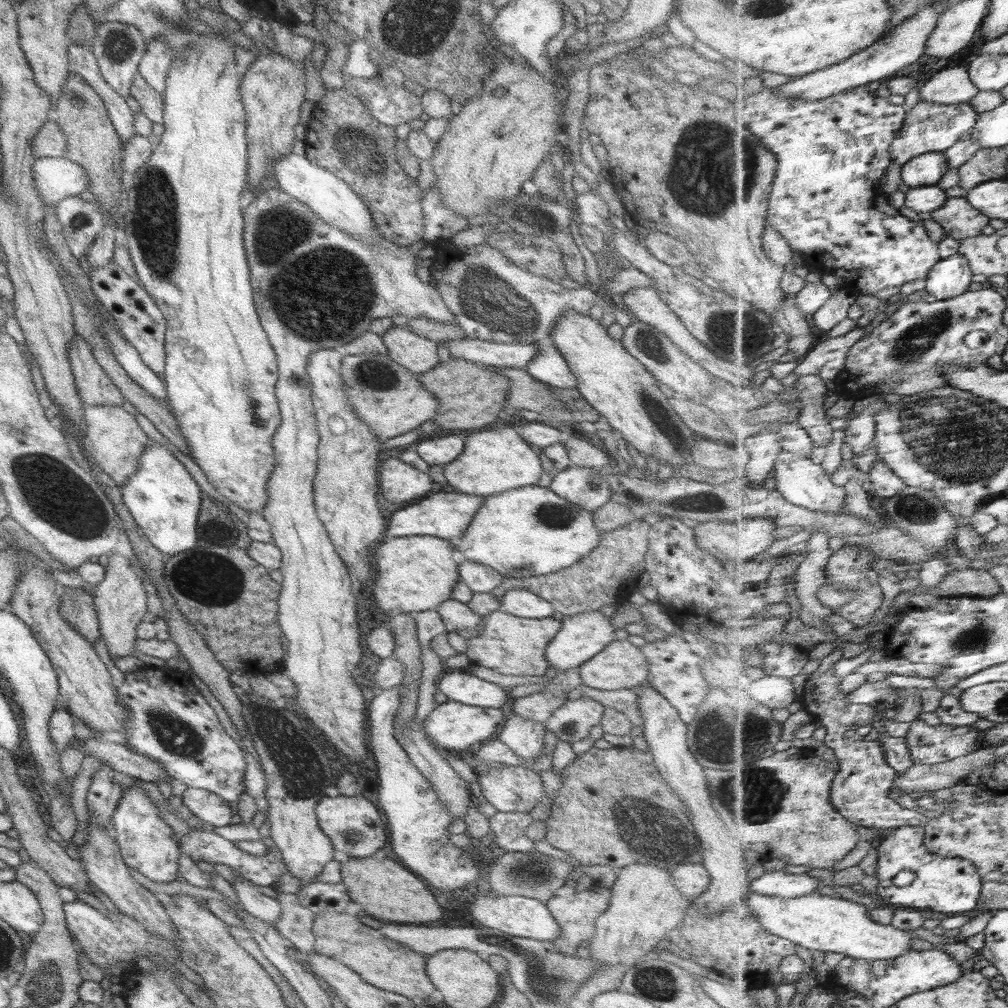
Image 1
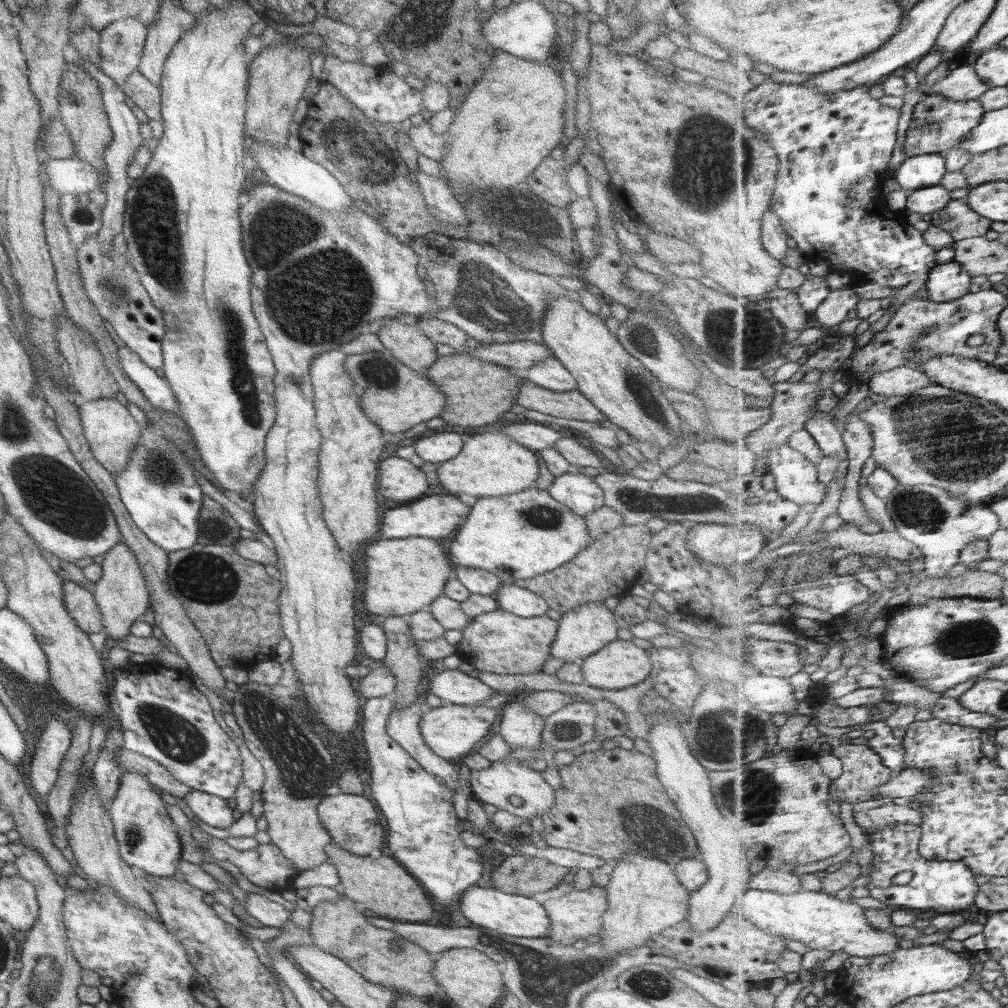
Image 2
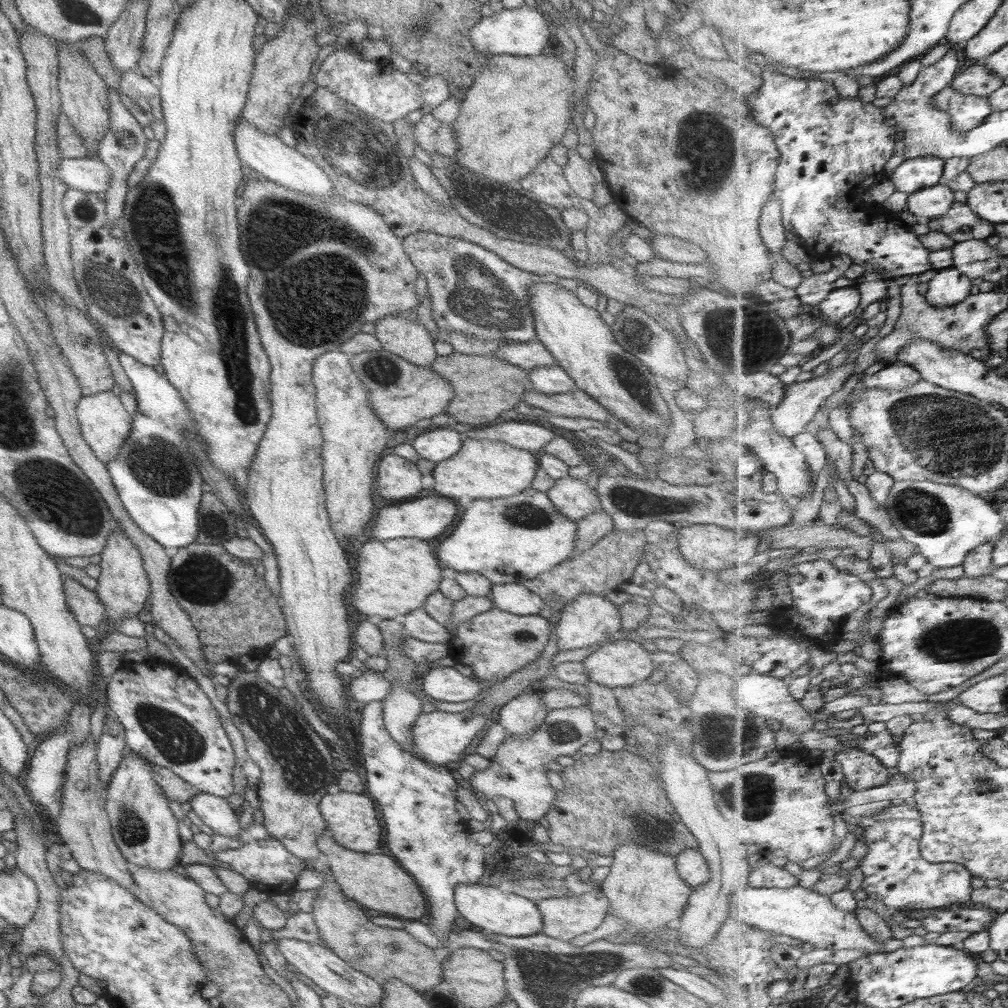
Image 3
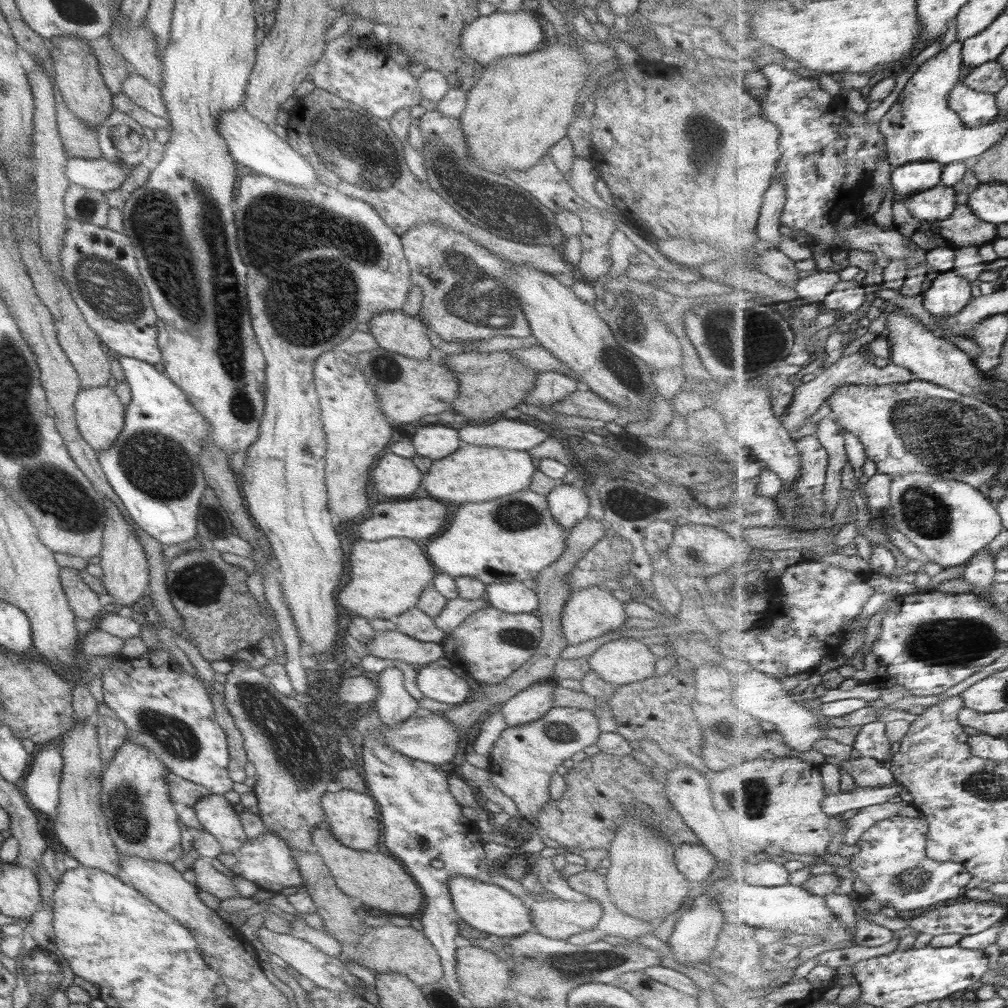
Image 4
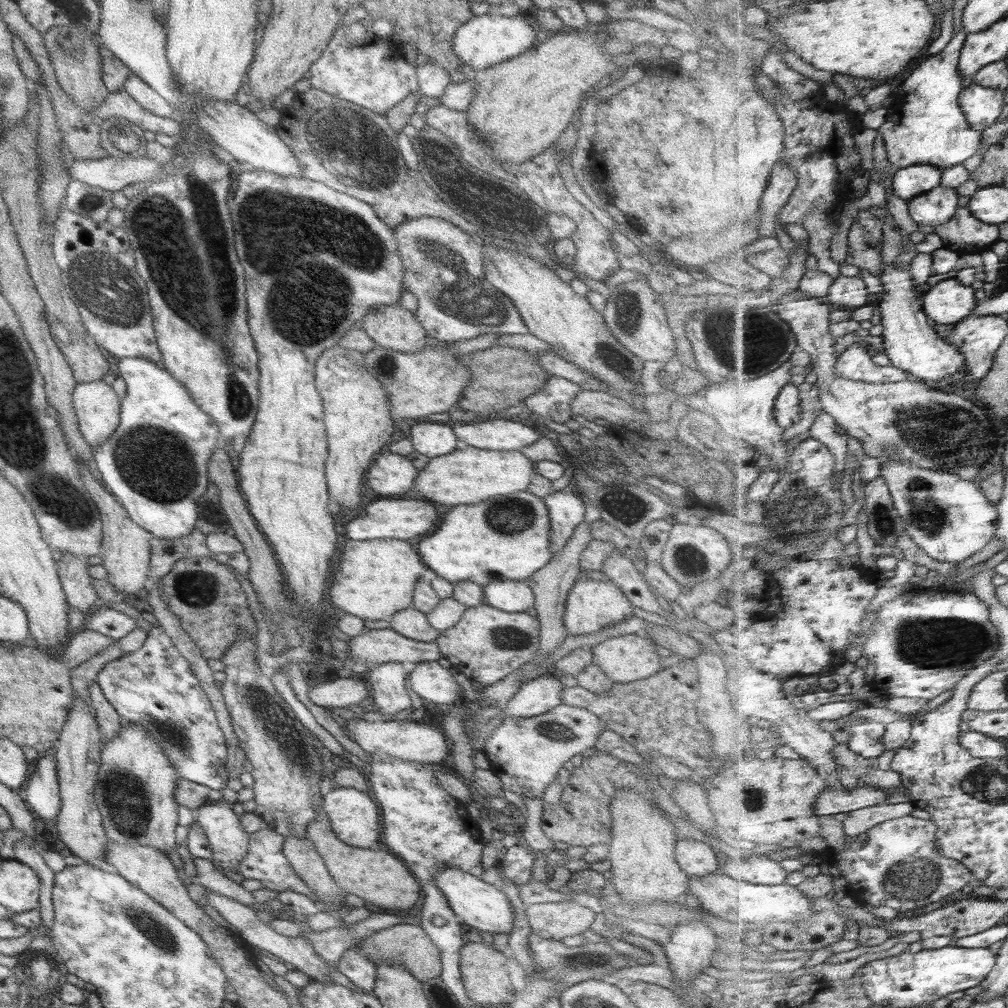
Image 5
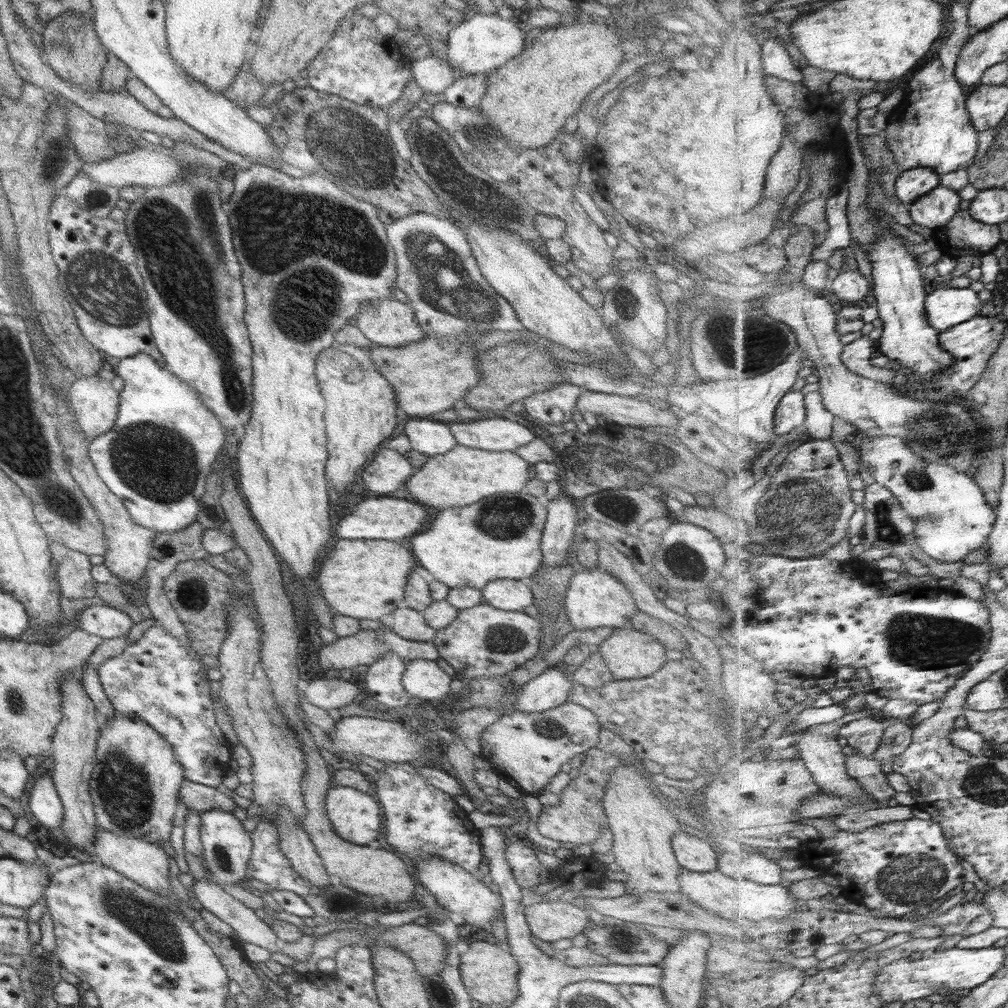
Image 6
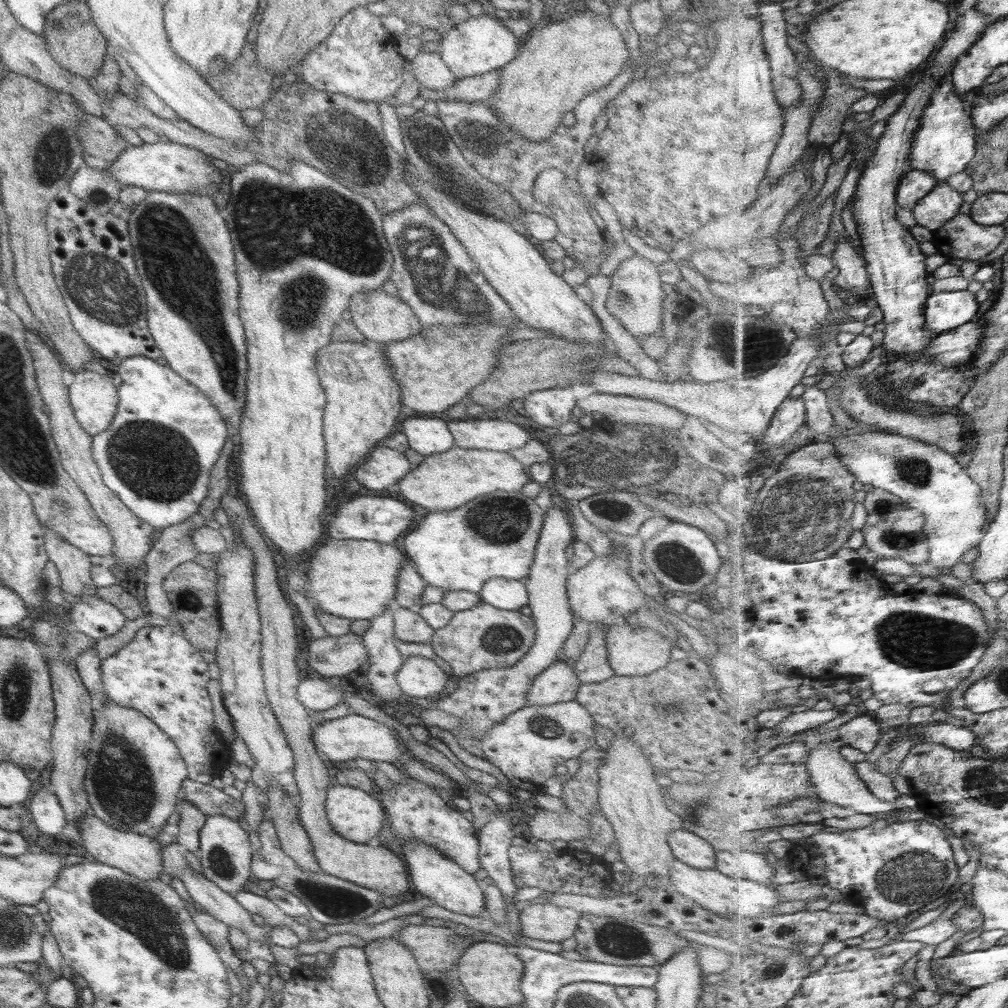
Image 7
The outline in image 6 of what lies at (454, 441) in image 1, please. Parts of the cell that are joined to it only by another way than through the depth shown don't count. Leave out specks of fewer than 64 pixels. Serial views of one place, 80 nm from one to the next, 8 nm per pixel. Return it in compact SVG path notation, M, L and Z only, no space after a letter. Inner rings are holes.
M409 420L403 428L410 448L423 456L443 454L455 446L447 424L442 422Z

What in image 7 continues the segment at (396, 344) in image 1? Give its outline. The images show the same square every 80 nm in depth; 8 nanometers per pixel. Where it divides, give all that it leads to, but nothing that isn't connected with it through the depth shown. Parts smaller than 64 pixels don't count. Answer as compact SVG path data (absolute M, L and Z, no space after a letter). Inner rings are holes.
M381 289L351 296L348 311L349 321L364 336L364 340L381 345L405 340L417 335L421 329L411 309L397 295L386 294Z

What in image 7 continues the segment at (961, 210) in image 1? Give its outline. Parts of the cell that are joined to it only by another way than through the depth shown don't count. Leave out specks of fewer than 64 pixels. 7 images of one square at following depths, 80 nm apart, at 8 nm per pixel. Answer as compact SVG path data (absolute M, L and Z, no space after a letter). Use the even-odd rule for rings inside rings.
M959 214L934 231L933 236L933 244L944 256L973 261L989 256L1001 246L1005 228L978 224L970 215Z

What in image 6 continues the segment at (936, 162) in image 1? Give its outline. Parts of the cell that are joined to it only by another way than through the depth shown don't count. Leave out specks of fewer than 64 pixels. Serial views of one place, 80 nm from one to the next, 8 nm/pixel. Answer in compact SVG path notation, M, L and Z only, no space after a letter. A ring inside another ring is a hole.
M915 167L903 171L896 182L896 195L906 206L929 194L941 185L940 174L929 167Z

